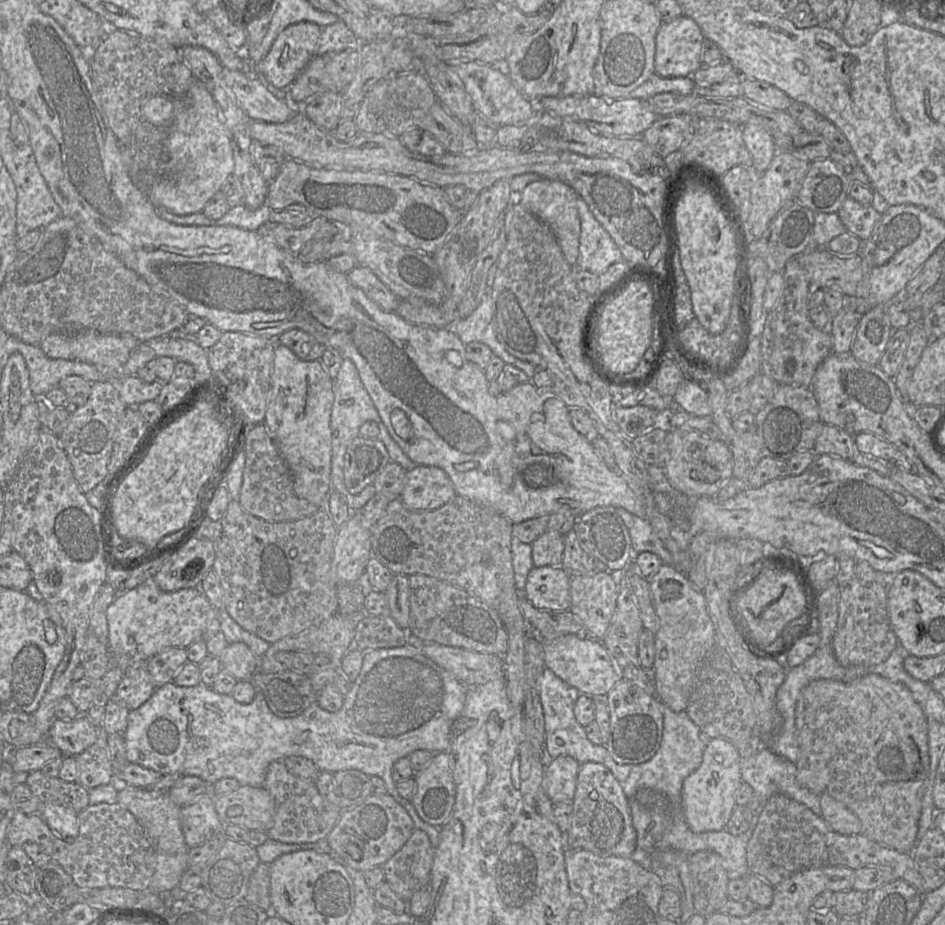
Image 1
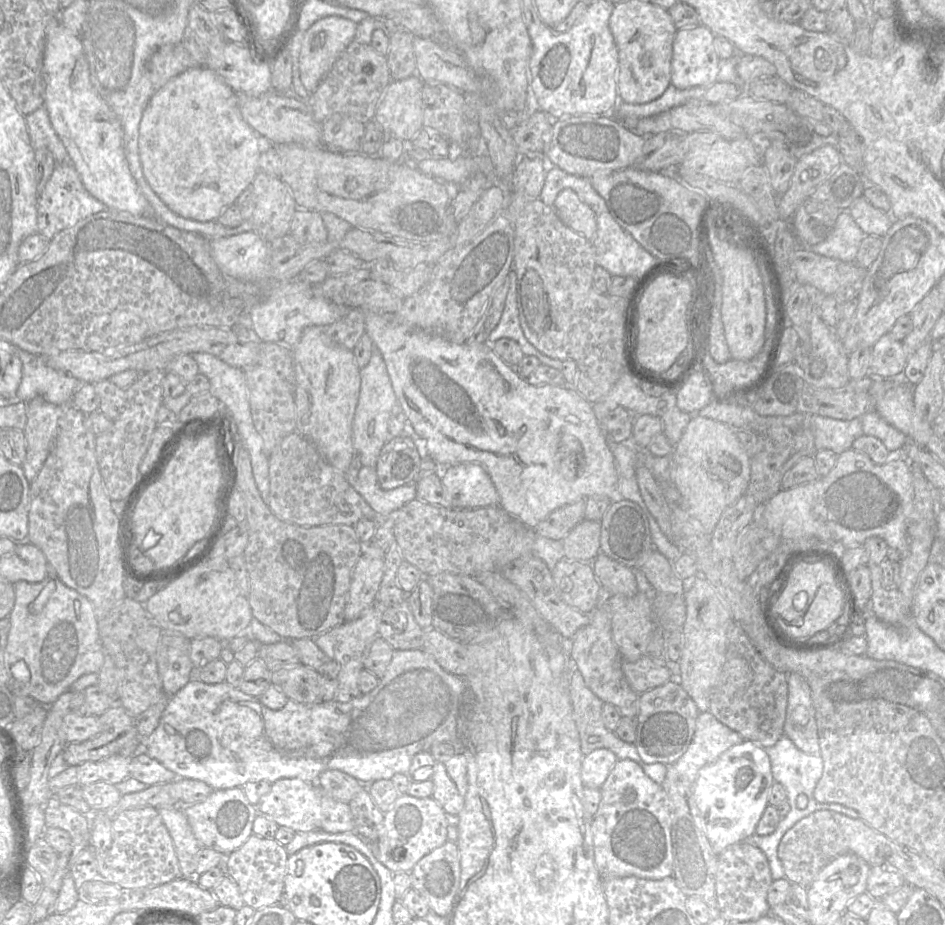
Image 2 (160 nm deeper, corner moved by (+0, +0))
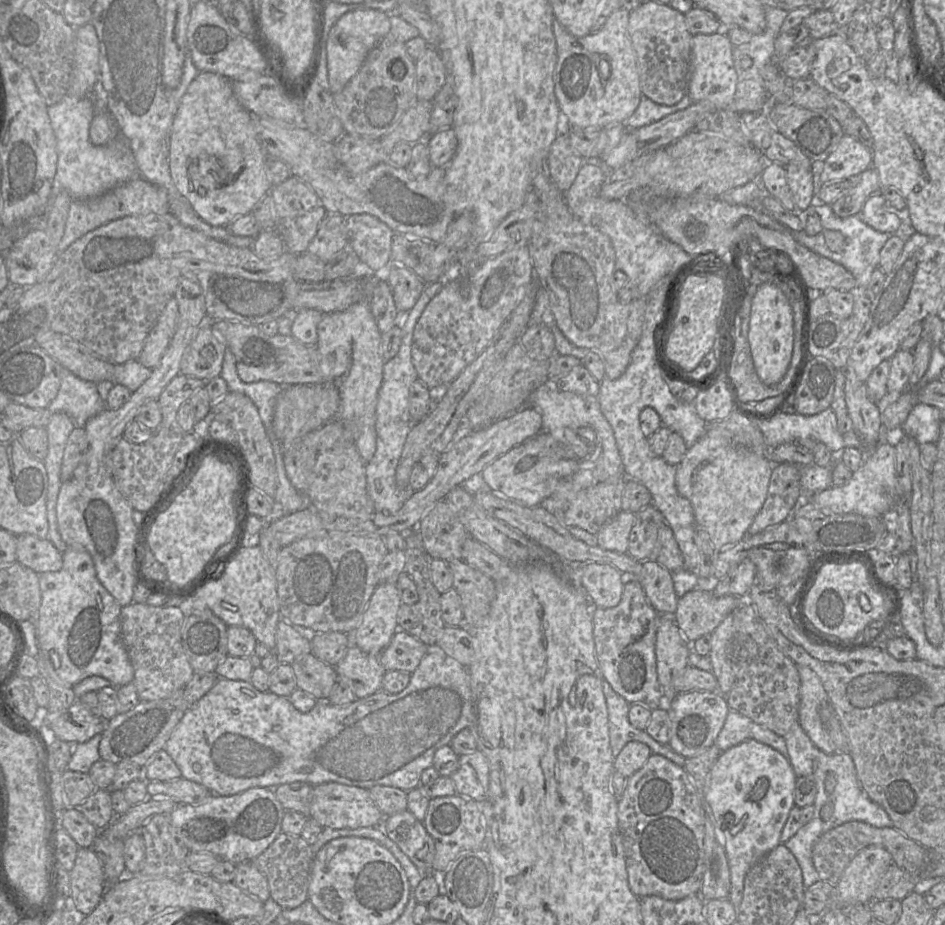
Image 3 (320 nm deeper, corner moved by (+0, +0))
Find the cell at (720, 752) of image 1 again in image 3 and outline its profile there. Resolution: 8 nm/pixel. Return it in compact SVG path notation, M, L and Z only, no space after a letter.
M747 740L723 751L709 771L703 798L710 807L717 842L726 853L730 869L728 899L738 907L744 879L750 868L781 842L794 803L797 776L789 760L777 750Z

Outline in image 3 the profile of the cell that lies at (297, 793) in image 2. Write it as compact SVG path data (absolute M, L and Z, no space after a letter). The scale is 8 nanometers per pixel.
M329 782L313 786L308 818L316 821L323 828L357 829L378 827L383 822L385 815L374 803L368 789Z

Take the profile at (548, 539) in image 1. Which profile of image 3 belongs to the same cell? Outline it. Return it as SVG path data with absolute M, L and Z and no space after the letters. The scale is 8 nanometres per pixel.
M620 511L617 513L596 533L597 546L609 551L626 553L629 535L635 520L636 515L633 512Z

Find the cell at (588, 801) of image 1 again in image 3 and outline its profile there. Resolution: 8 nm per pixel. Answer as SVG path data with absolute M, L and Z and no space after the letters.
M652 754L641 769L627 778L627 785L618 797L618 823L629 886L638 898L659 896L681 900L699 895L704 878L705 849L716 842L716 837L710 807L683 766Z

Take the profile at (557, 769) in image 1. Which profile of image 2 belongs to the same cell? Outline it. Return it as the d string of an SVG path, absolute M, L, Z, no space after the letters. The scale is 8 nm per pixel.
M597 749L584 755L581 765L581 780L585 788L600 788L607 779L617 757L607 749Z

